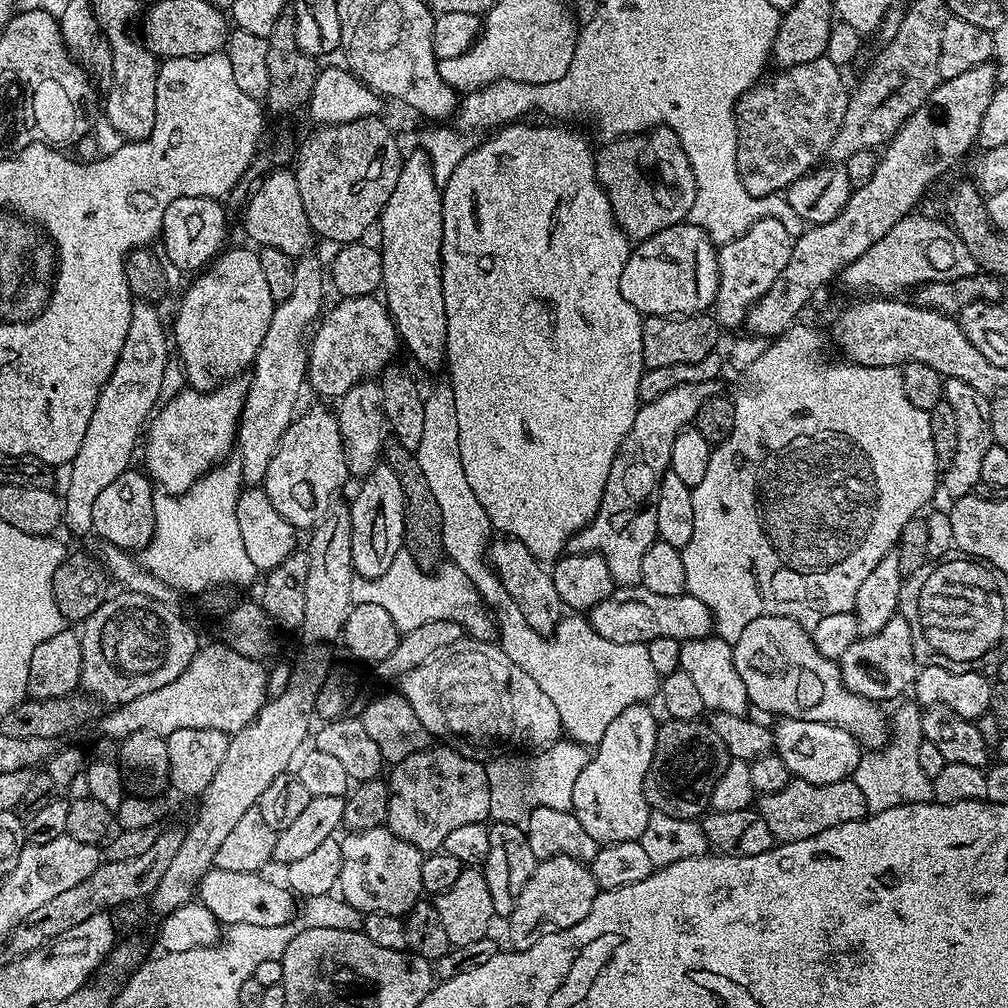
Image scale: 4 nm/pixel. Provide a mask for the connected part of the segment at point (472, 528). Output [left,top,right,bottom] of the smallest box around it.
[414,374,662,746]

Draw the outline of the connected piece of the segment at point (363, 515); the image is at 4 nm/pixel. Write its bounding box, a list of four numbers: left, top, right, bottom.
[348,462,404,580]

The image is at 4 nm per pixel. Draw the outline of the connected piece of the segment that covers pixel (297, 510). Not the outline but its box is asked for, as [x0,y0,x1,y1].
[262,408,350,530]

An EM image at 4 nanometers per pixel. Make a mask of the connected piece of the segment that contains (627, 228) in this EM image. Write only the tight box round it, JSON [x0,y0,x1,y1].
[594,126,696,242]

